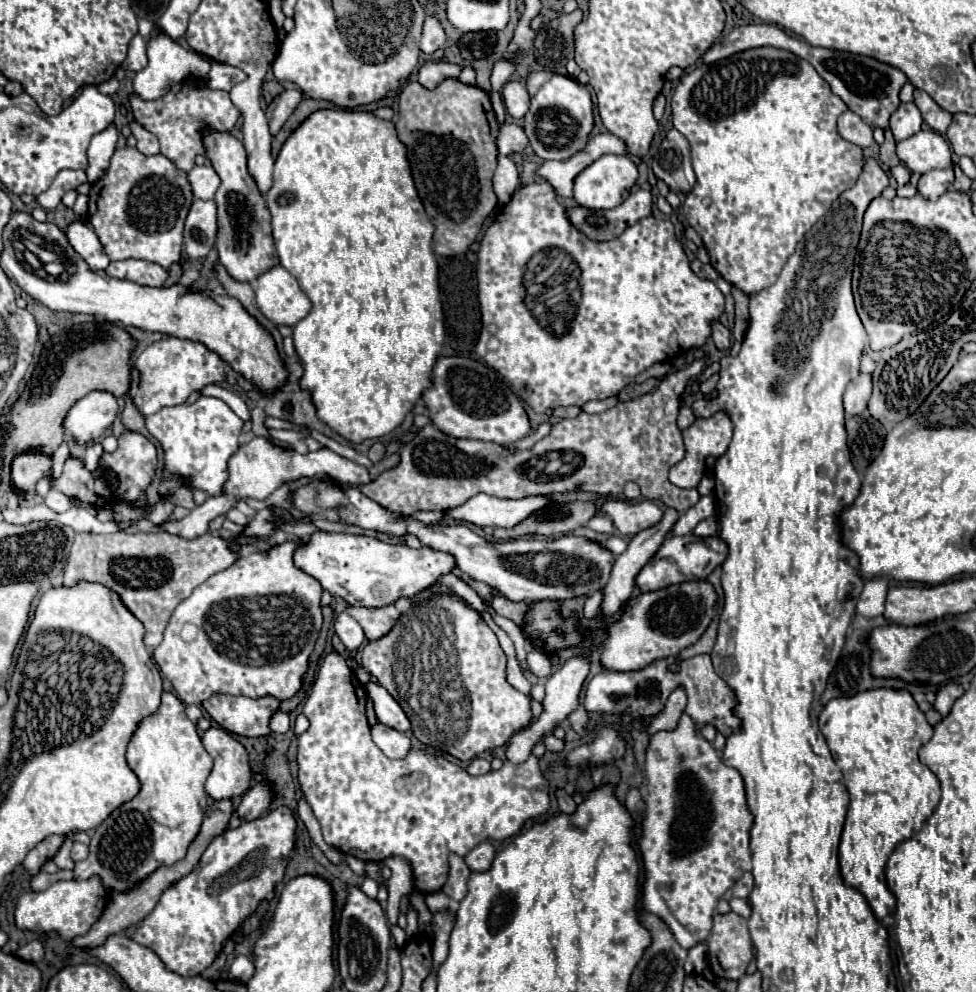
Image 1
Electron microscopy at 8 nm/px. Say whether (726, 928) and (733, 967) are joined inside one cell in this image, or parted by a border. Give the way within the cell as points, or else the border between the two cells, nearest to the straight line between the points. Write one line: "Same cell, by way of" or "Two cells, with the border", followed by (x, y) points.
Same cell, by way of (729, 947)

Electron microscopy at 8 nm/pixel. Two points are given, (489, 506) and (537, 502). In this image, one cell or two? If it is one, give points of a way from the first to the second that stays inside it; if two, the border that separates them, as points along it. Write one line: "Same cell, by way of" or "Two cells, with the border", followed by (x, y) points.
Same cell, by way of (512, 515)

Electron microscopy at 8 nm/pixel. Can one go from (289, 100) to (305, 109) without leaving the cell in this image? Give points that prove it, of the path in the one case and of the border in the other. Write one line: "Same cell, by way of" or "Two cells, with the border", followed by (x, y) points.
Two cells, with the border (272, 136), (276, 136), (281, 131), (285, 122), (291, 117), (291, 114), (293, 114), (305, 97)

